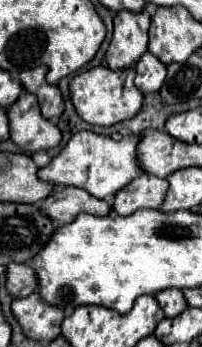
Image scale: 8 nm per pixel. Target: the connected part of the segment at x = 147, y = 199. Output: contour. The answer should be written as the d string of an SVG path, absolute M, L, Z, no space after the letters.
M143 173L115 195L111 207L117 215L131 215L141 207L159 209L165 199L165 193L167 193L167 179Z

